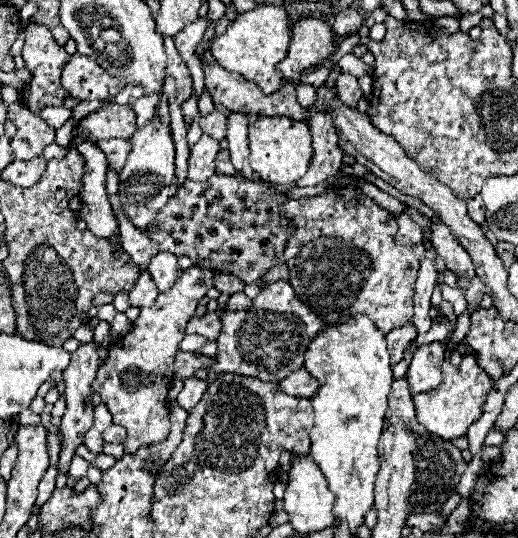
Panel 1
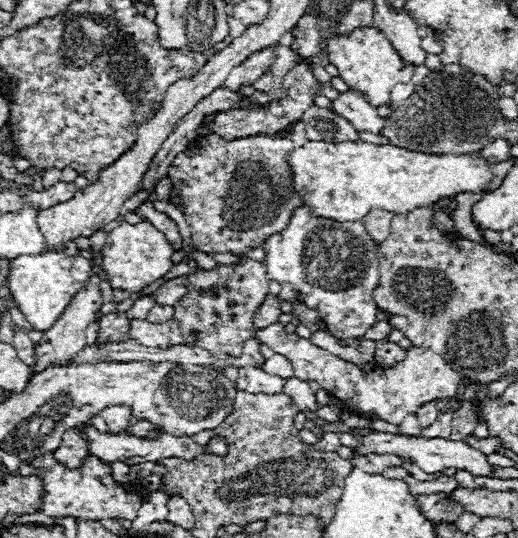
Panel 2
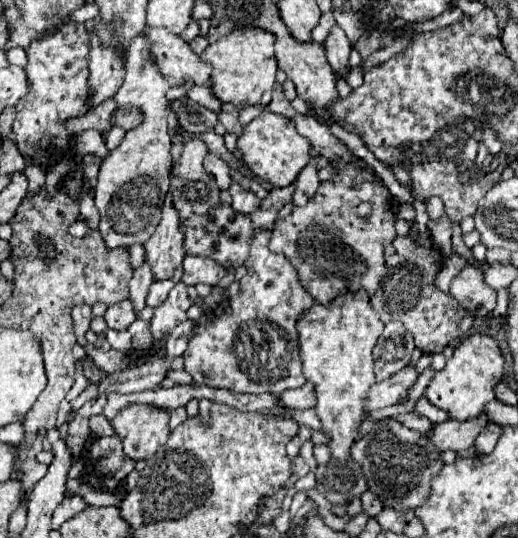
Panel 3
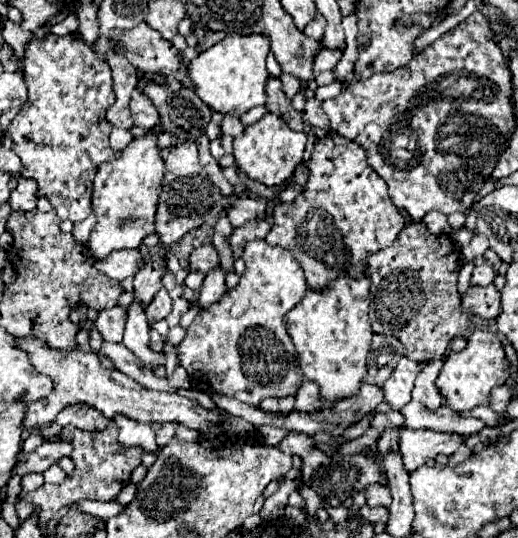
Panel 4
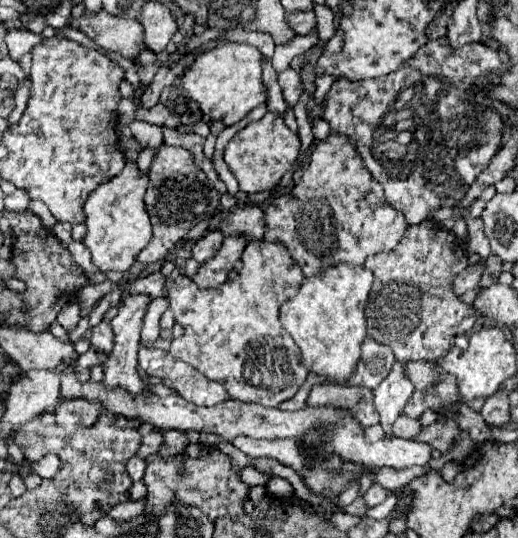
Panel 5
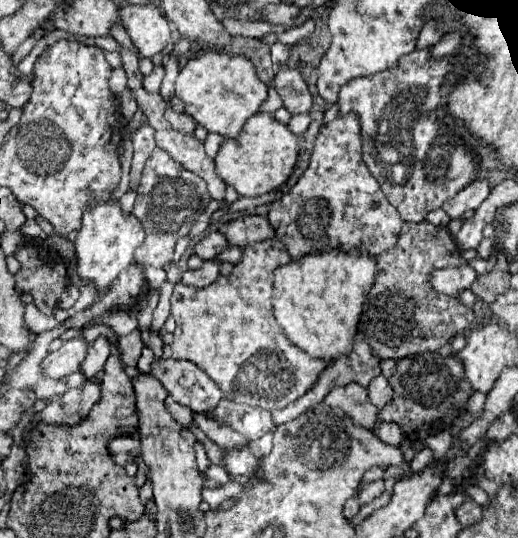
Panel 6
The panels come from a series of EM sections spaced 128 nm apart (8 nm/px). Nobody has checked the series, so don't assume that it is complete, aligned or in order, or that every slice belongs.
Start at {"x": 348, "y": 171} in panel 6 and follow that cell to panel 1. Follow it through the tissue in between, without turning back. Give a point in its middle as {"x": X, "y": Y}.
{"x": 344, "y": 254}

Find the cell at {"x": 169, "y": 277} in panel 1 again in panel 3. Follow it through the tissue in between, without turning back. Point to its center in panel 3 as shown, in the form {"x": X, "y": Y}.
{"x": 158, "y": 293}

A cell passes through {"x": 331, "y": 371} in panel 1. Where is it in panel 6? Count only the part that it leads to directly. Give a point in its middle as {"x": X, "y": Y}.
{"x": 317, "y": 302}

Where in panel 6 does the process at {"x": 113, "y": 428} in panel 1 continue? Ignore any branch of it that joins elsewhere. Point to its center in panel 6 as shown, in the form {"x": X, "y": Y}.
{"x": 76, "y": 404}

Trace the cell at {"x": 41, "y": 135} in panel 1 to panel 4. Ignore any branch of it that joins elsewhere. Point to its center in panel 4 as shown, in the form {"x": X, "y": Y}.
{"x": 54, "y": 275}

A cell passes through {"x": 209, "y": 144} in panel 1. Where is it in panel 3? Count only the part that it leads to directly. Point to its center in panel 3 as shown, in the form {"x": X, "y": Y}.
{"x": 192, "y": 191}

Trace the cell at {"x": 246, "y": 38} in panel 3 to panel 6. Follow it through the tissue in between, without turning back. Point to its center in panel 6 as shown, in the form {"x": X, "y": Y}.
{"x": 221, "y": 92}

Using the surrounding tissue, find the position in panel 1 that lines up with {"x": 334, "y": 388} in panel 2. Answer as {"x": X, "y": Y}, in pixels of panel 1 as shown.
{"x": 137, "y": 339}

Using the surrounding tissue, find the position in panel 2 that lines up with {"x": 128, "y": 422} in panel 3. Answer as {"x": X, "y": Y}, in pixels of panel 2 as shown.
{"x": 418, "y": 393}

